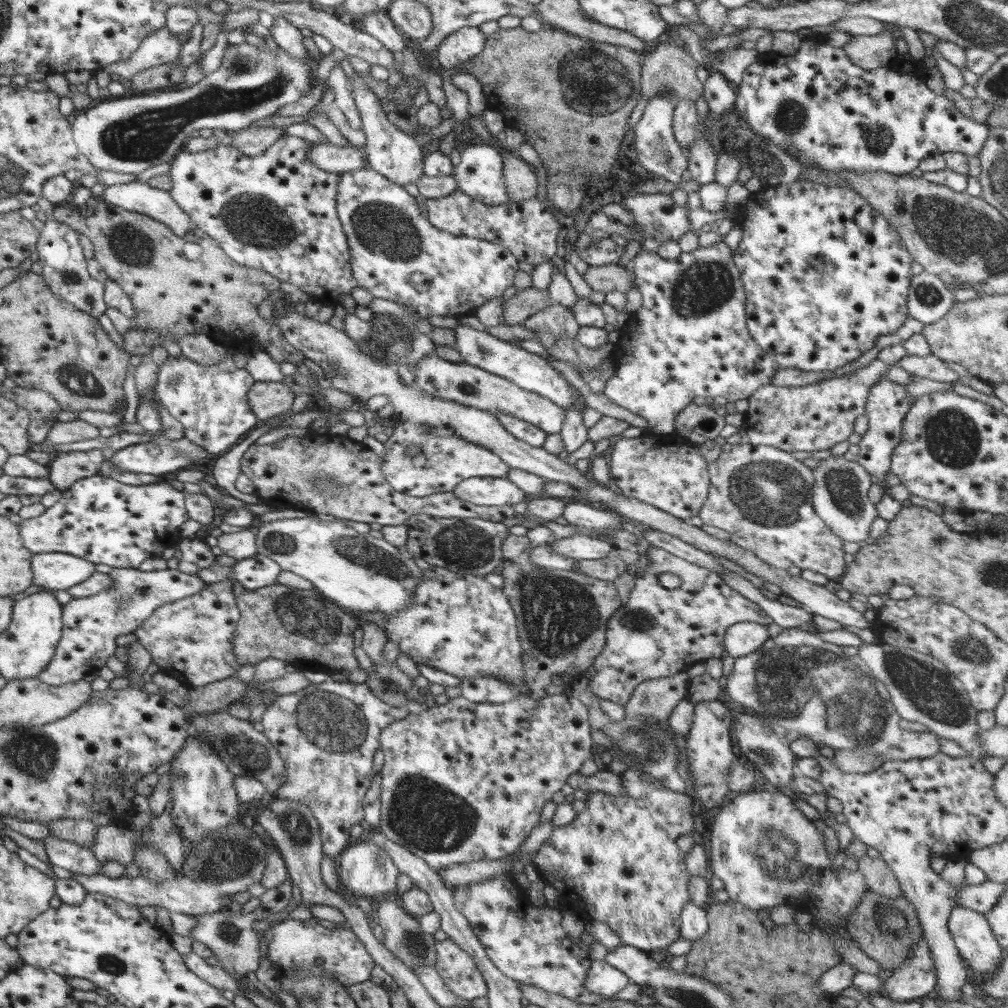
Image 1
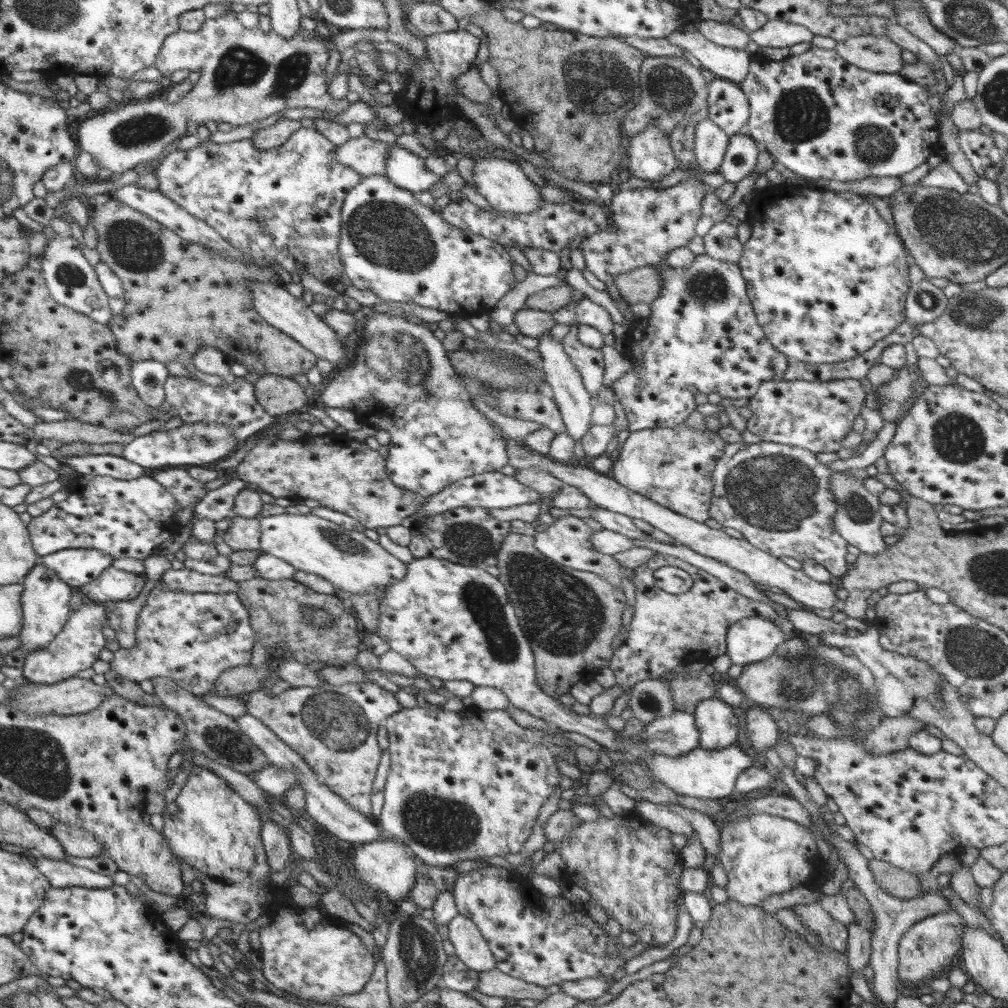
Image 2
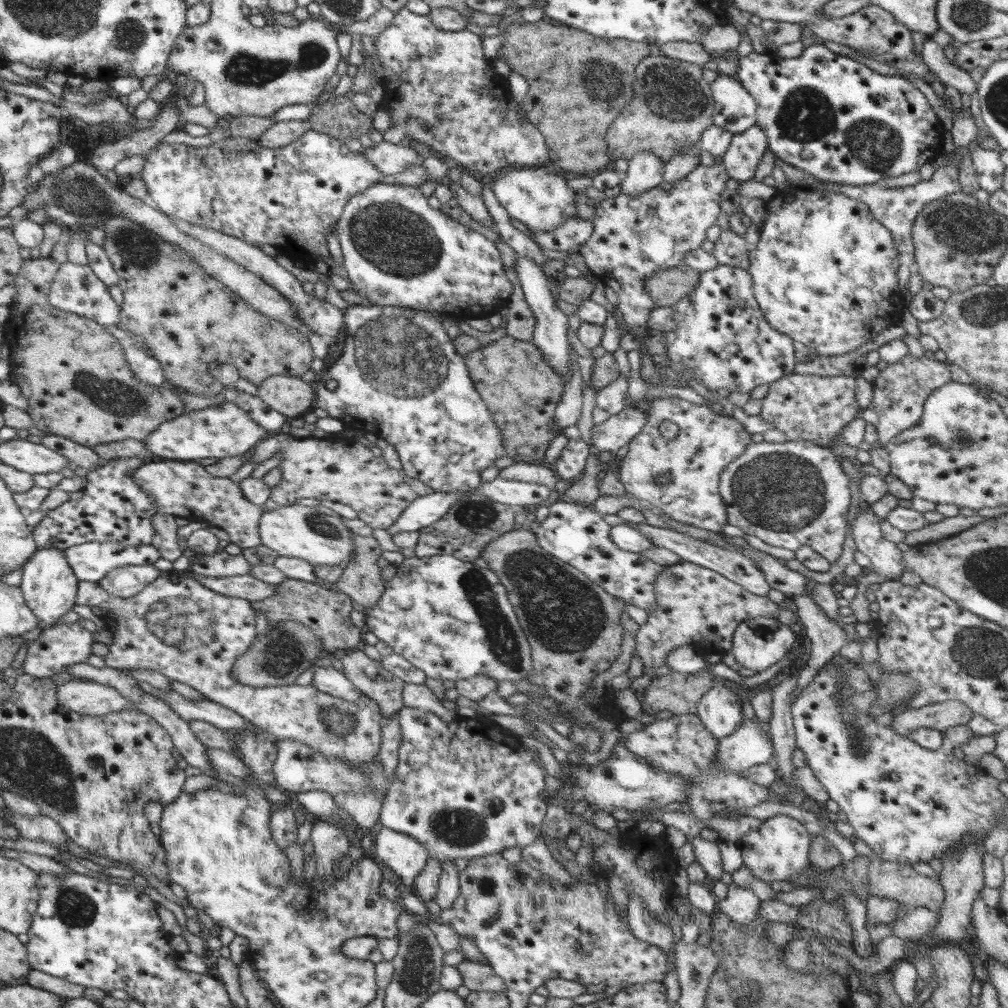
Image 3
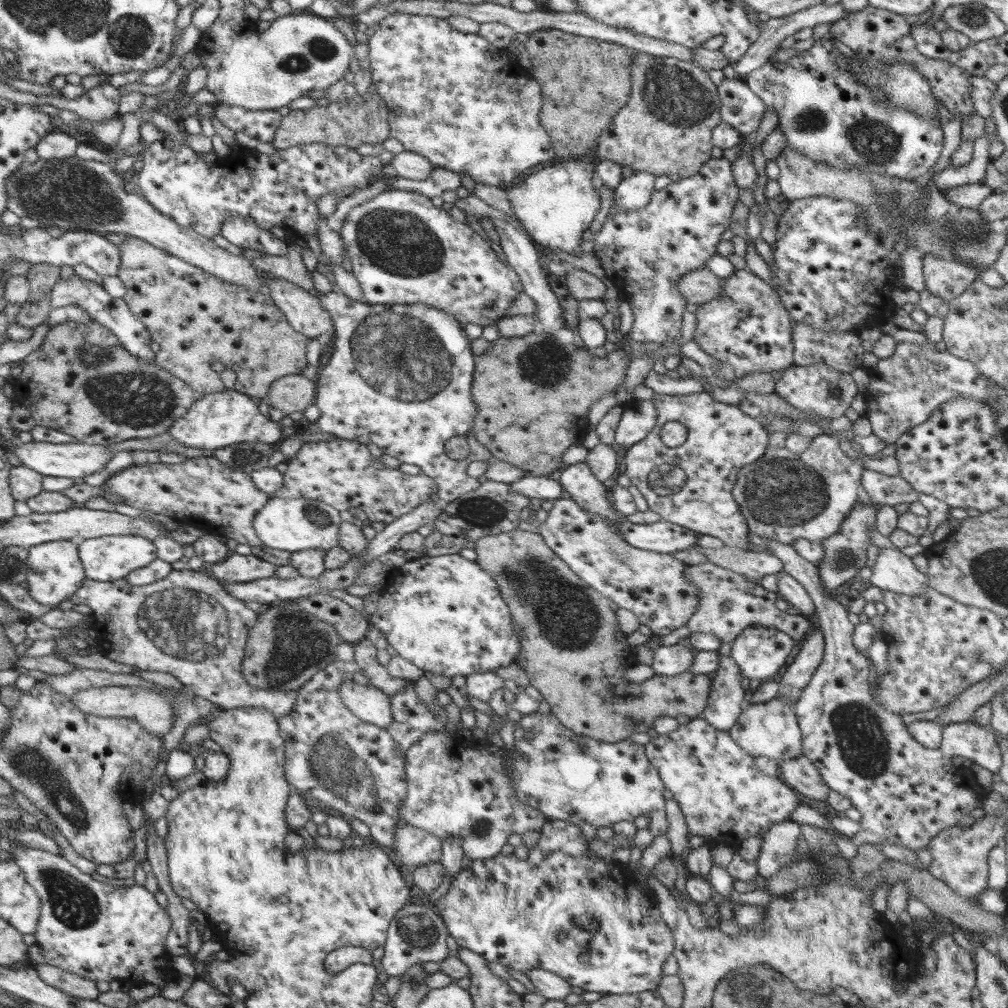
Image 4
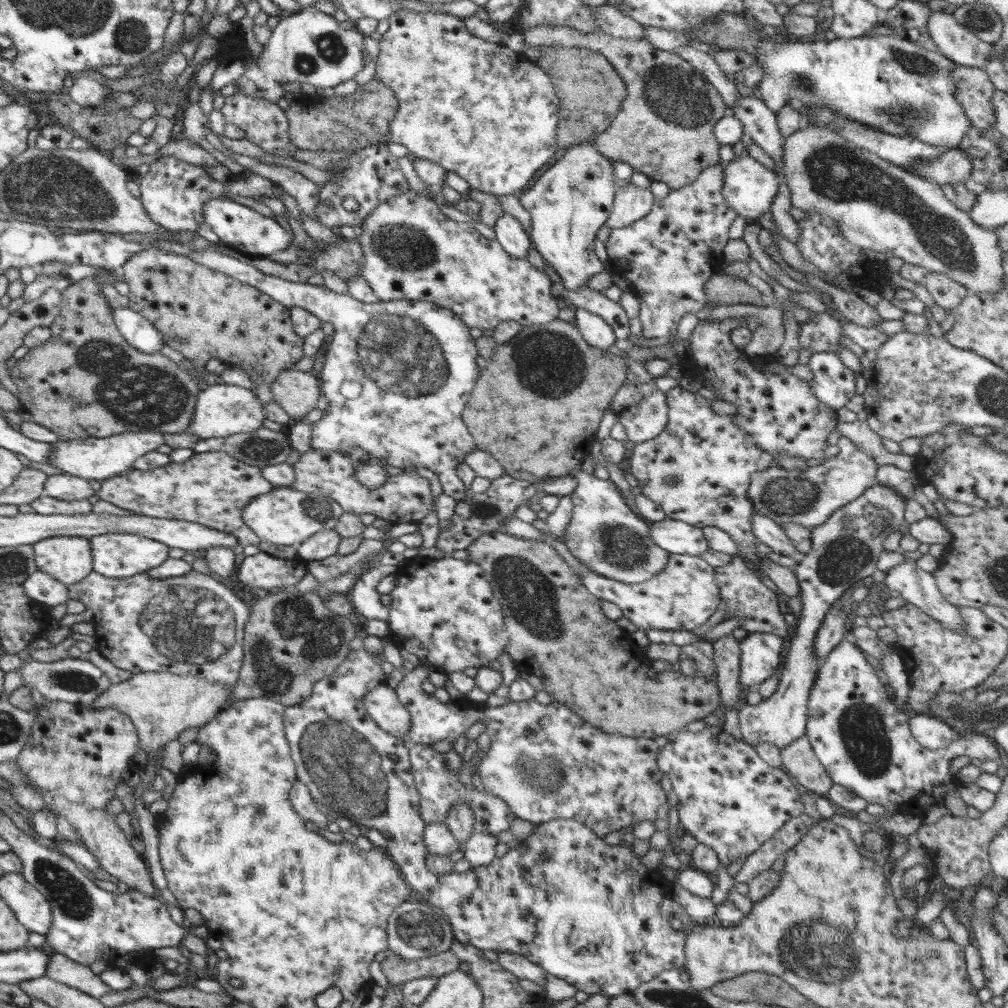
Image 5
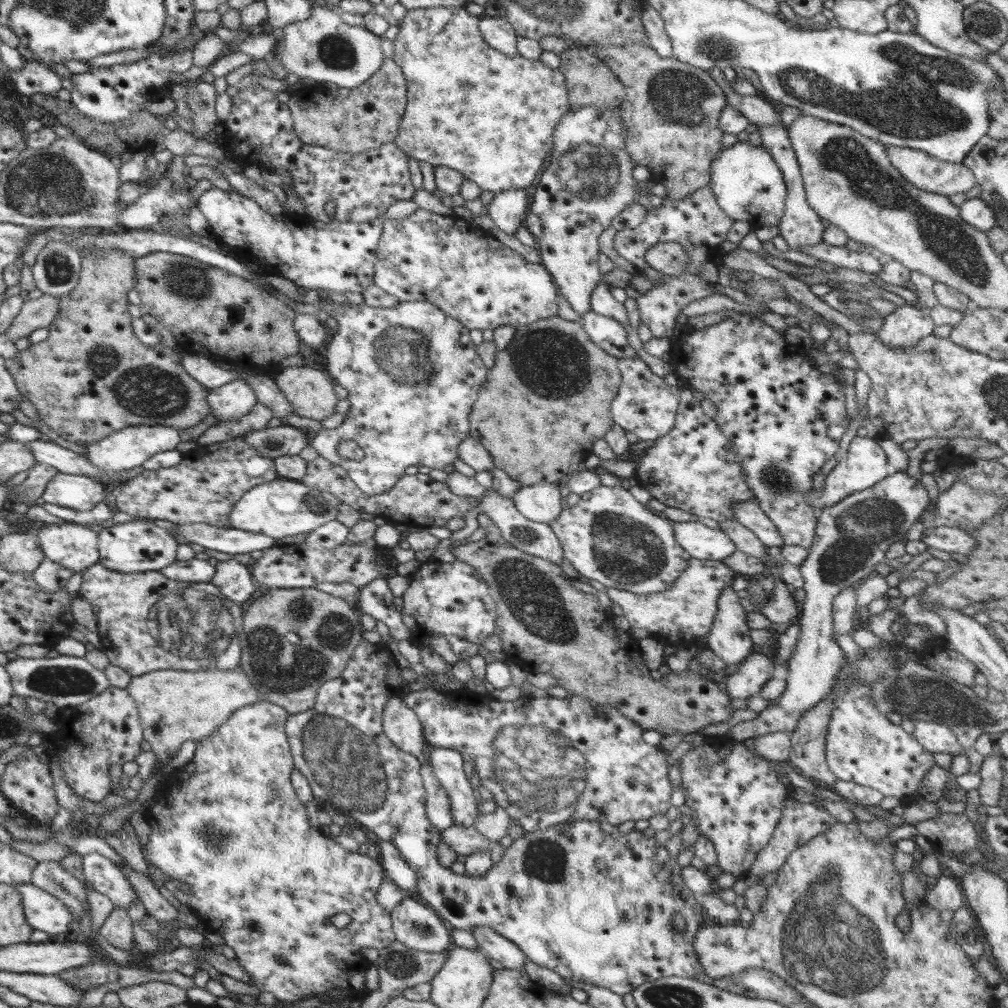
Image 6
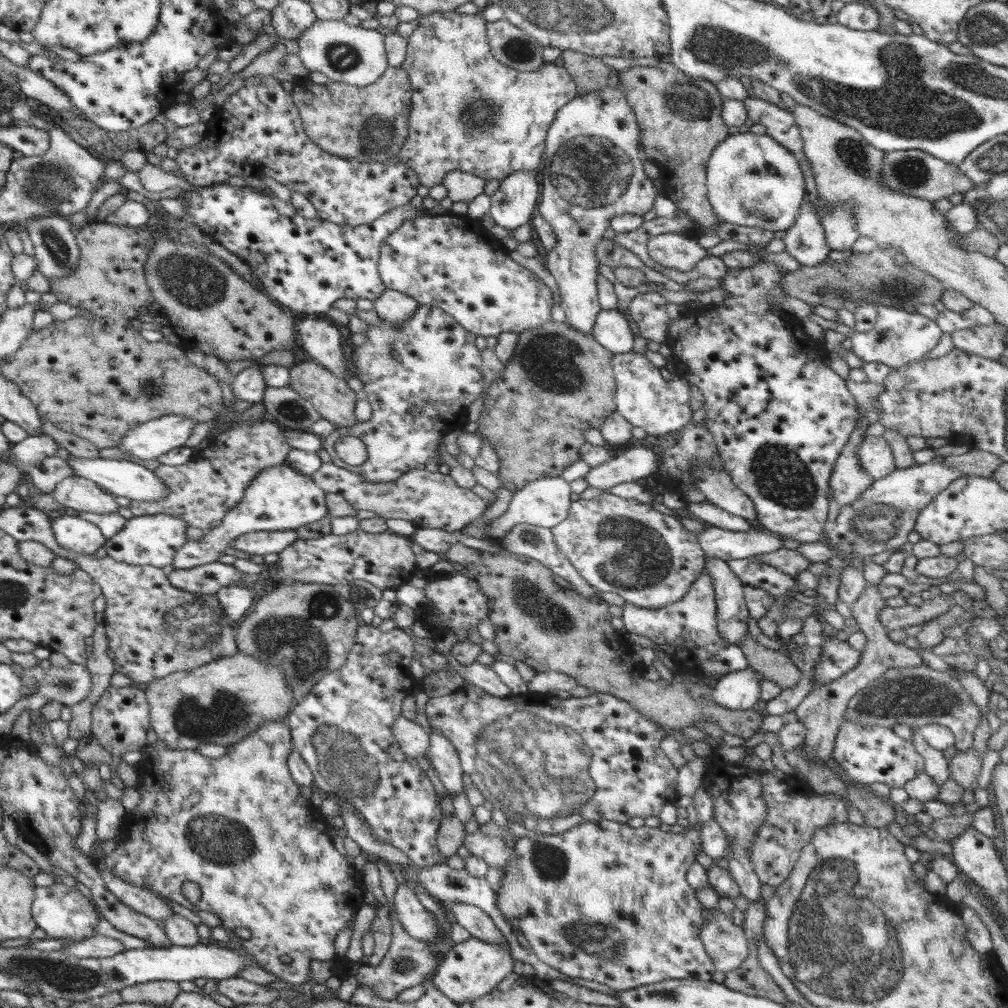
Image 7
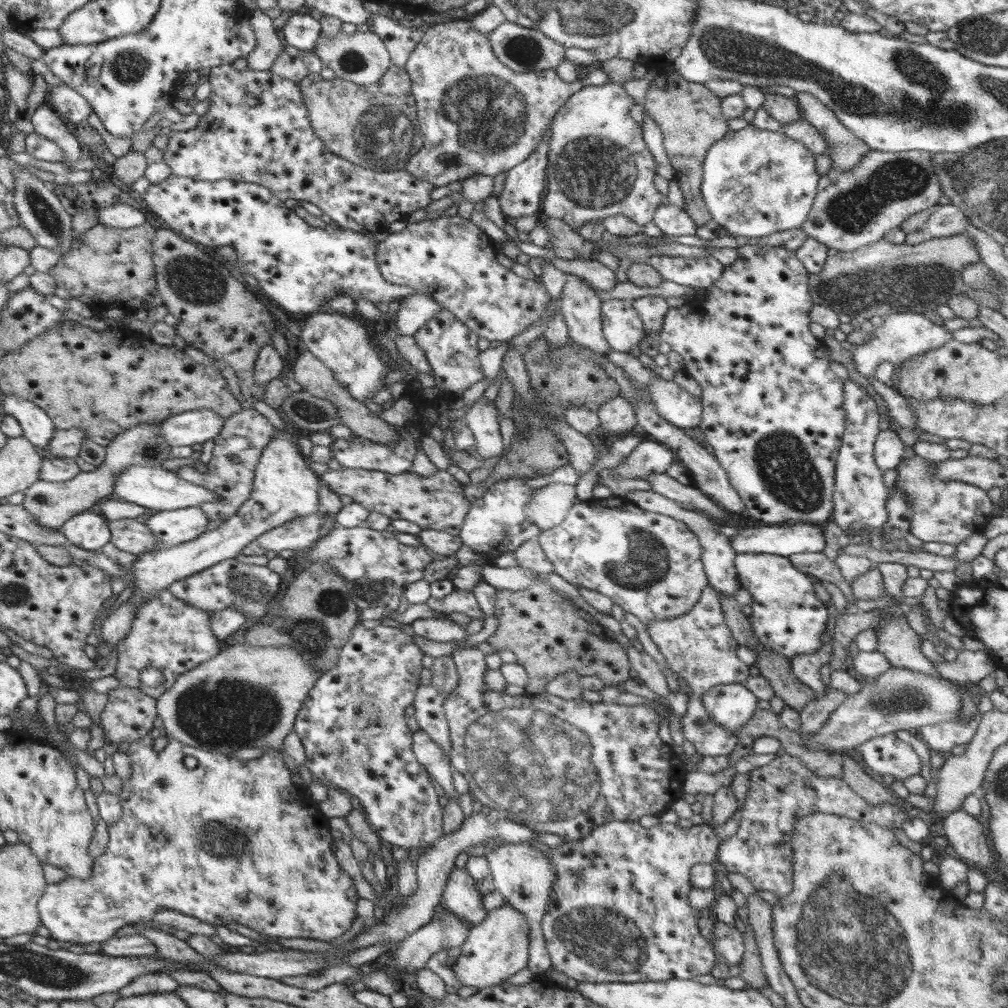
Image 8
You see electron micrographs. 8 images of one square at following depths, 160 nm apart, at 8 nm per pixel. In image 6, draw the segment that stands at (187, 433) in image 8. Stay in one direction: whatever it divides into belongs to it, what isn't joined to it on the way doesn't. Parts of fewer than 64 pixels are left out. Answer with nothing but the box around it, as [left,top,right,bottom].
[84,425,181,473]

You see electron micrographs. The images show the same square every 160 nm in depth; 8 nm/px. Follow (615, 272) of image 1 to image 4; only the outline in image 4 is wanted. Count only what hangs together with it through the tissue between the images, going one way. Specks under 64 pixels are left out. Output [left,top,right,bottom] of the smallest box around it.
[678,266,723,305]

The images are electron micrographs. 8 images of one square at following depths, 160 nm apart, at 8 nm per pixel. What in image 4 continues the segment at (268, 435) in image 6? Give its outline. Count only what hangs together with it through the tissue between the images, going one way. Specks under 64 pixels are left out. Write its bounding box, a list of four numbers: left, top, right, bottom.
[211,441,277,474]

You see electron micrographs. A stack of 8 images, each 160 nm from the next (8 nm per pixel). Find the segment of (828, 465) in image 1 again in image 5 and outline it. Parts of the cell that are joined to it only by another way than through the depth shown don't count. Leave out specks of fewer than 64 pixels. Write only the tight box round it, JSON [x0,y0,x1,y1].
[882,561,963,628]

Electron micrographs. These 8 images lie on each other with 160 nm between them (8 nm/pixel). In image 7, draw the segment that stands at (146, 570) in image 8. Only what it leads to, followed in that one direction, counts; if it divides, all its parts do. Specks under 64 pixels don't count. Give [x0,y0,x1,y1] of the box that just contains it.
[172,463,329,569]

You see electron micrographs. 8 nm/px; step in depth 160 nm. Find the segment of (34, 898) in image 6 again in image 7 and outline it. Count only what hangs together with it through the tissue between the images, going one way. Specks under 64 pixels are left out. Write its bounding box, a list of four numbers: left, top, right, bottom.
[31,882,99,941]

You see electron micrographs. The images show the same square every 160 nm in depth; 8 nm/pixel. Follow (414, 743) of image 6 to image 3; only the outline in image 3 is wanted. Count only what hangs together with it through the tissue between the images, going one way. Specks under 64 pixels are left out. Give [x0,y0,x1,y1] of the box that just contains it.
[312,666,364,702]

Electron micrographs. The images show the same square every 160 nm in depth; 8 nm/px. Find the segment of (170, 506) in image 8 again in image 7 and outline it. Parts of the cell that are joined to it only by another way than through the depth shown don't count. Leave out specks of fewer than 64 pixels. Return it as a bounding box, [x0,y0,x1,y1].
[68,456,169,502]

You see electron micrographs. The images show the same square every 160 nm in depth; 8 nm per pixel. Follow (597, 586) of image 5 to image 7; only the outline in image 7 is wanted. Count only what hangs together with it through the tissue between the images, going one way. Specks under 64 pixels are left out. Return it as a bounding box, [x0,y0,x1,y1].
[621,570,726,684]

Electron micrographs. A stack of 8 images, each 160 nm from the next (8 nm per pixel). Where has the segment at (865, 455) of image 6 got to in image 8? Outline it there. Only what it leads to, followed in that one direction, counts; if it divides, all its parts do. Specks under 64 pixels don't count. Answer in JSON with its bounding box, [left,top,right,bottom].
[873,429,909,472]

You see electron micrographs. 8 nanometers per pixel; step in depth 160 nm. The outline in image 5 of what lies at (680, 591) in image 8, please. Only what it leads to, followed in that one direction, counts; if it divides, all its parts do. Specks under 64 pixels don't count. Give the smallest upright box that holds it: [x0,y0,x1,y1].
[564,471,668,585]

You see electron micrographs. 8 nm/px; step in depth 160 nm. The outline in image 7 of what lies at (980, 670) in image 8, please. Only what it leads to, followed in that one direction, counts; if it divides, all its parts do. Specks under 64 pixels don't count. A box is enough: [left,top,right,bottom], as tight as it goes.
[794,584,924,763]

